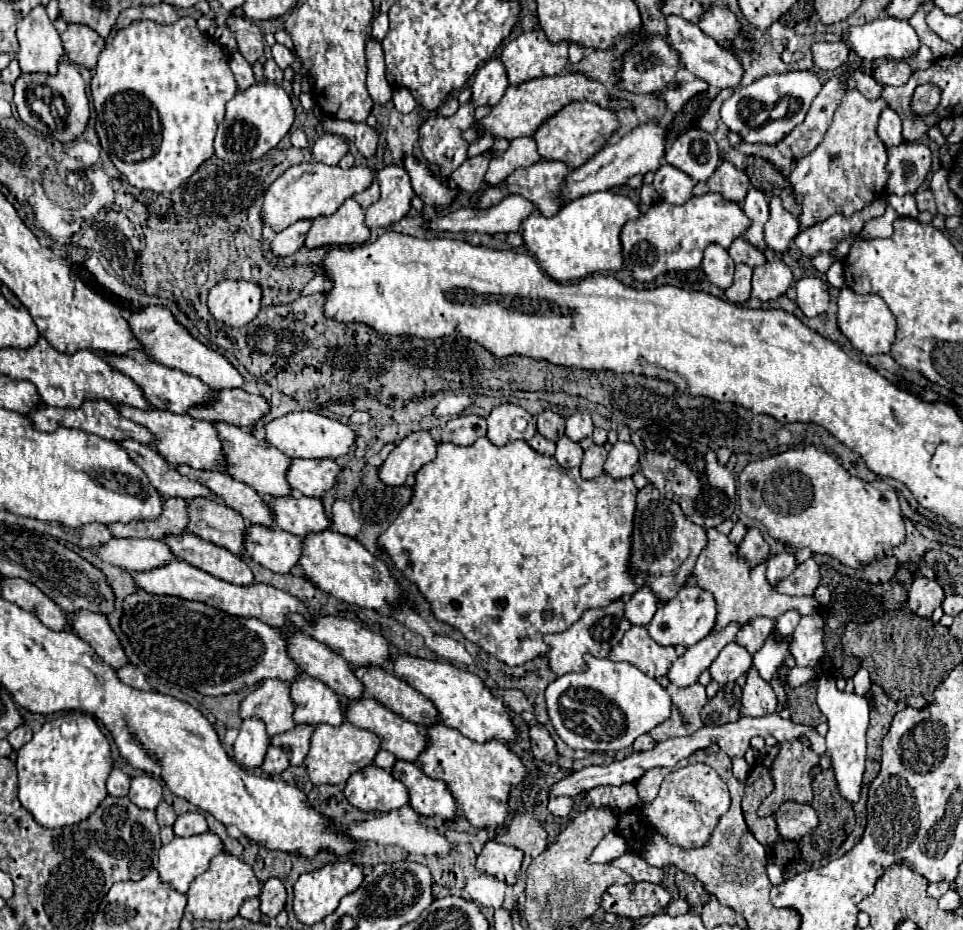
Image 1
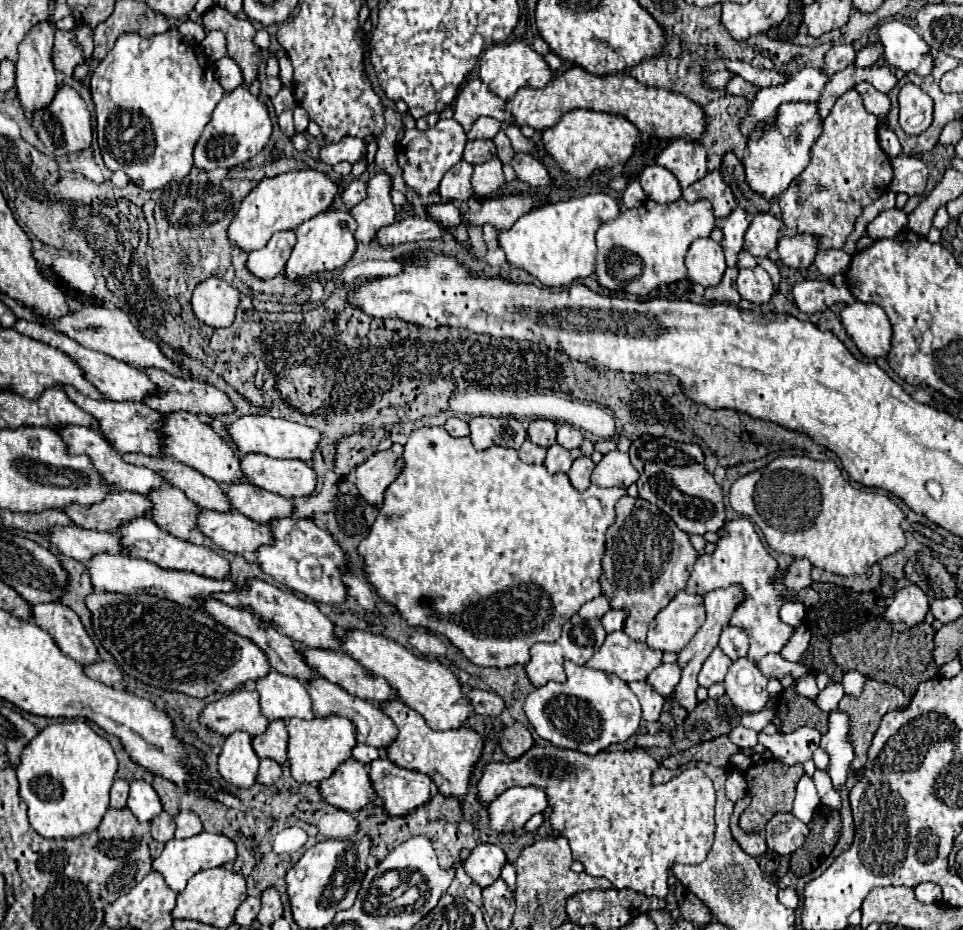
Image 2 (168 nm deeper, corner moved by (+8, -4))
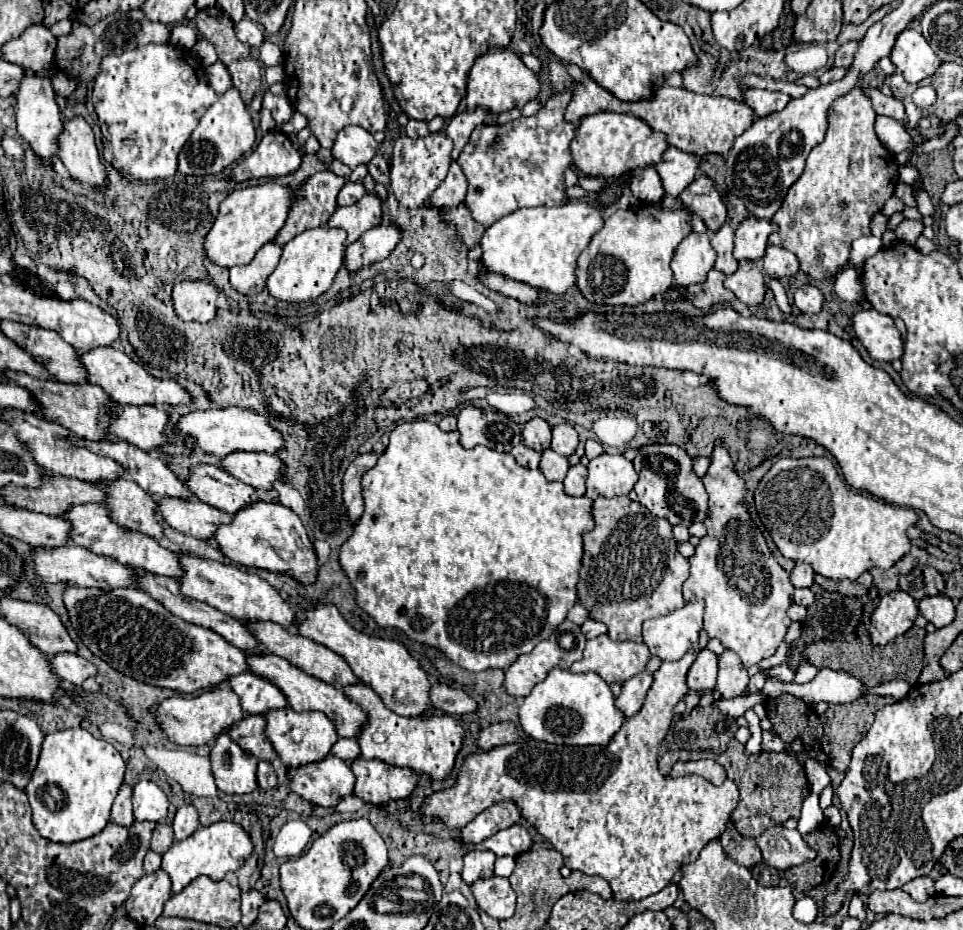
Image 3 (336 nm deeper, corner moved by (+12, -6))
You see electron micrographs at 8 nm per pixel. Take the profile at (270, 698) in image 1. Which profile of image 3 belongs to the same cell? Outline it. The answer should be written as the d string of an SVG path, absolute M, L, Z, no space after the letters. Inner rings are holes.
M214 688L214 690L202 692L196 698L174 696L156 704L156 722L160 730L168 736L170 742L180 746L206 744L208 740L216 738L220 732L224 732L228 726L232 726L240 718L242 718L242 708L236 694L230 688Z

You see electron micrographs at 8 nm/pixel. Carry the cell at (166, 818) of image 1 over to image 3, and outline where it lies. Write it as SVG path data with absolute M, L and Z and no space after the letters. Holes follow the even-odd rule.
M156 824L154 834L152 834L152 844L150 848L158 854L164 854L170 846L174 844L174 834L172 834L172 826L168 824Z

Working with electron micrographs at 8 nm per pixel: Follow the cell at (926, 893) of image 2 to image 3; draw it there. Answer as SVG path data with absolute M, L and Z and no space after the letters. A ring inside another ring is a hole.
M920 876L920 878L914 878L912 882L906 882L902 886L904 892L908 892L916 902L924 902L928 900L930 896L934 896L934 880L928 878L928 876Z

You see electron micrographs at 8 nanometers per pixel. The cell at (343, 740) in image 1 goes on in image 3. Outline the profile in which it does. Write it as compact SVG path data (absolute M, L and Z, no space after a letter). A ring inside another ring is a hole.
M284 708L284 710L268 710L264 718L266 718L264 734L270 740L274 752L282 758L282 762L288 768L296 768L326 758L330 748L338 740L334 726L324 712L296 712L292 708Z

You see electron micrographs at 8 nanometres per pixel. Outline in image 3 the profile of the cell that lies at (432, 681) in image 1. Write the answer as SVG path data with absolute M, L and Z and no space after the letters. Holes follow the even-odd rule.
M316 604L314 608L304 610L302 616L296 618L294 626L296 626L298 634L302 634L318 644L324 644L326 648L340 654L348 662L348 666L352 668L356 678L362 684L370 686L382 698L386 708L390 708L392 712L396 712L400 716L424 716L424 712L430 708L428 674L408 654L404 644L394 642L394 640L366 636L366 634L354 630L340 616L340 612L336 610L334 604Z

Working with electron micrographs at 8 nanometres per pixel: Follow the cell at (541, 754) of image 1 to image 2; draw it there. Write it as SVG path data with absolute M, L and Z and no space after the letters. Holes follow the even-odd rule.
M516 722L514 726L504 728L500 746L502 746L504 752L508 754L508 758L518 760L520 756L524 756L524 752L528 752L528 748L534 746L534 740L532 740L530 730L528 730L524 724Z

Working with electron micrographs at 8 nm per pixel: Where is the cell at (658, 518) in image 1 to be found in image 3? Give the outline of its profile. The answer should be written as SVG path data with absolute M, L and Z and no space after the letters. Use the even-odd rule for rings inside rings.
M628 496L602 498L592 502L594 530L582 534L584 556L580 578L576 584L578 602L588 610L588 618L604 622L608 626L608 636L612 640L632 640L642 642L642 622L648 618L670 614L682 608L686 602L682 598L682 584L688 578L688 560L678 554L676 540L672 538L672 526L664 518L648 514L640 502L632 502Z

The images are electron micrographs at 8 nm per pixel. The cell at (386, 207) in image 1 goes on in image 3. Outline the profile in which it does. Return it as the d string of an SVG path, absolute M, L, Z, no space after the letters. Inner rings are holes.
M368 192L362 200L358 200L352 206L346 208L336 208L336 212L330 216L328 226L330 228L342 228L346 230L346 246L356 242L366 230L374 228L380 224L382 218L382 202L376 194Z

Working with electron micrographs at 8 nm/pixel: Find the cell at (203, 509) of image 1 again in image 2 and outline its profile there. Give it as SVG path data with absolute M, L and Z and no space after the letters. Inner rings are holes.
M162 486L160 490L154 490L148 494L154 508L148 518L152 518L162 530L170 532L172 536L180 540L190 540L190 532L198 528L198 516L200 508L184 496L174 486Z

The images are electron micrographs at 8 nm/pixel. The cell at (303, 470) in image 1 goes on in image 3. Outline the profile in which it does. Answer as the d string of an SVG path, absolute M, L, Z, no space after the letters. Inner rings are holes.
M264 452L228 454L220 462L220 468L224 468L234 478L258 490L270 490L272 482L282 478L280 458L274 454L264 454Z

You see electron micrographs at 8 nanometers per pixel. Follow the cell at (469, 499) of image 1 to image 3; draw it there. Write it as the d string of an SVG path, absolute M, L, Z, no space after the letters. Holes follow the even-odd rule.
M426 420L402 422L390 432L390 442L380 454L374 468L370 468L362 478L364 512L354 524L354 532L340 548L340 566L346 572L350 586L356 590L356 604L376 620L380 628L398 628L410 640L428 644L440 650L448 660L470 672L482 672L488 668L506 670L520 654L532 652L532 648L546 640L554 628L564 622L566 612L576 604L576 582L578 570L582 566L582 532L594 528L592 520L592 498L588 496L568 496L564 494L562 482L548 482L540 470L522 468L510 454L490 450L486 446L476 446L472 450L462 448L458 442L458 432L442 432L436 424Z

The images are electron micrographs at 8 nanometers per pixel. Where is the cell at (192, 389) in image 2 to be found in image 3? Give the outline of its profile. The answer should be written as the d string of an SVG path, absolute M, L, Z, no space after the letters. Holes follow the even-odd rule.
M98 346L96 350L88 350L80 354L80 364L84 366L88 374L88 382L100 386L112 400L122 402L122 404L134 404L134 406L144 406L144 404L188 404L190 394L174 380L158 380L150 374L140 364L134 364L122 350L116 346Z

